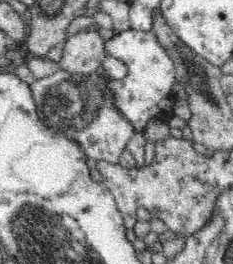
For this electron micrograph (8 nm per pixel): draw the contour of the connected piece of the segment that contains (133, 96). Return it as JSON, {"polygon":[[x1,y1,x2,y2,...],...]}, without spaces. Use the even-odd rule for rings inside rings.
{"polygon":[[128,29,122,31,121,34,118,33,118,35,115,35,113,38,104,41,104,51,106,55,112,55,112,57,116,57,116,59,121,59,128,68,127,75,121,80,109,78,102,66,98,67,96,72,106,80,111,93,113,93,112,102,114,102,114,106,132,122,134,131,142,131,150,119,162,117,166,111,171,111,175,98,174,85,177,74,175,63,172,62,172,58,170,58,168,52,164,50,162,44,158,42,158,38,152,33,152,30,136,31,134,29]]}

